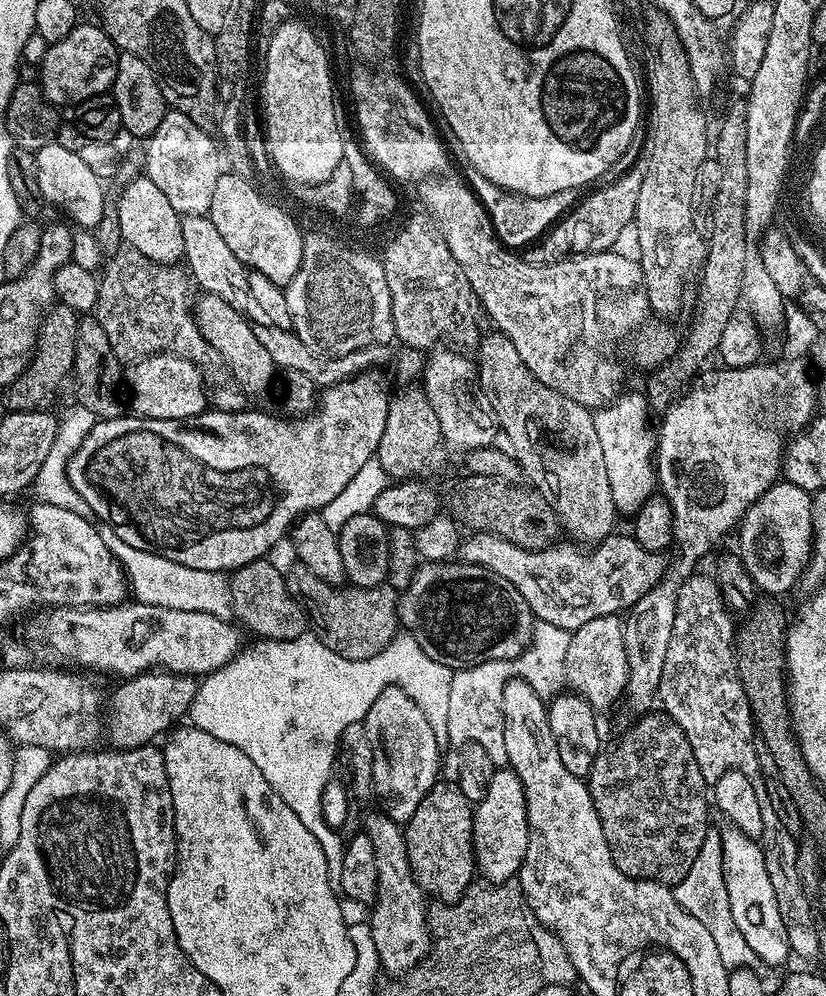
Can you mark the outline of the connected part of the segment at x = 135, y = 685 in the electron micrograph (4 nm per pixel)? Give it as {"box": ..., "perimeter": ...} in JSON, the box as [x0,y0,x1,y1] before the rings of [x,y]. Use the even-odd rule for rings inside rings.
{"box":[106,670,198,750],"perimeter":[[[149,670],[140,673],[139,676],[130,676],[123,681],[124,684],[112,696],[112,701],[107,701],[106,712],[112,715],[112,744],[116,750],[125,748],[142,748],[153,743],[155,736],[163,737],[173,726],[179,725],[180,720],[189,715],[192,711],[194,694],[198,687],[197,677],[180,676],[176,672],[166,672],[163,670]]]}

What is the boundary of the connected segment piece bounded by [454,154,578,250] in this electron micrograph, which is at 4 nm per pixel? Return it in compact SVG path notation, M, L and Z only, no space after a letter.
M462 154L457 155L457 160L455 157L454 164L460 167L459 175L463 183L467 184L472 193L480 199L480 205L484 207L490 218L496 237L509 250L523 250L535 244L578 200L578 192L574 188L562 190L558 194L546 194L542 198L534 198L511 192L502 186L494 186L494 182L490 182L490 178L485 178L479 170L474 170L474 166L470 166L470 158Z

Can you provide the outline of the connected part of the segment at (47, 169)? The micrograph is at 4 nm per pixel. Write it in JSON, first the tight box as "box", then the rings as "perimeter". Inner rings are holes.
{"box":[35,142,106,229],"perimeter":[[[53,142],[42,146],[35,153],[41,201],[48,203],[49,200],[58,211],[65,212],[69,216],[67,219],[77,229],[96,229],[106,211],[106,205],[104,205],[105,181],[100,180],[98,174],[90,171],[86,162],[82,162],[80,153],[74,150],[66,150]]]}

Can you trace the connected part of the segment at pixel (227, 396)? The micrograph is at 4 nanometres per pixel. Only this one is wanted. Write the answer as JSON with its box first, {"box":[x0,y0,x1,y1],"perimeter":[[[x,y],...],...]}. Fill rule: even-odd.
{"box":[94,246,246,412],"perimeter":[[[121,246],[103,261],[98,279],[98,302],[94,319],[106,330],[114,354],[122,362],[167,354],[194,362],[210,389],[210,400],[219,411],[239,412],[245,407],[246,393],[222,362],[222,354],[202,338],[194,315],[194,296],[188,293],[190,276],[176,264],[159,264],[138,250]]]}

